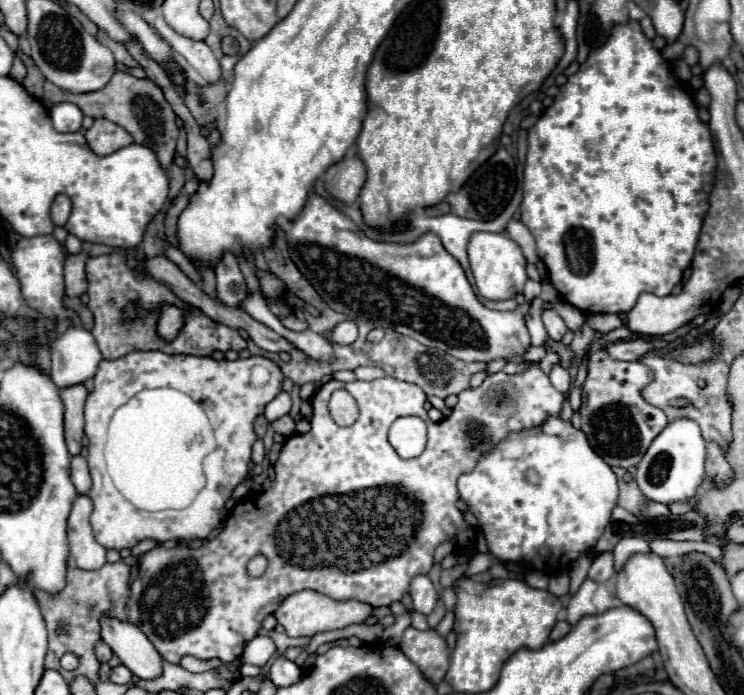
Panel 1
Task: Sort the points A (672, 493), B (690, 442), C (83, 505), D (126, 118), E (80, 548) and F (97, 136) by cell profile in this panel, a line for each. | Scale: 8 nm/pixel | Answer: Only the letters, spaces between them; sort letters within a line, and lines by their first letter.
A B
C E
D
F

